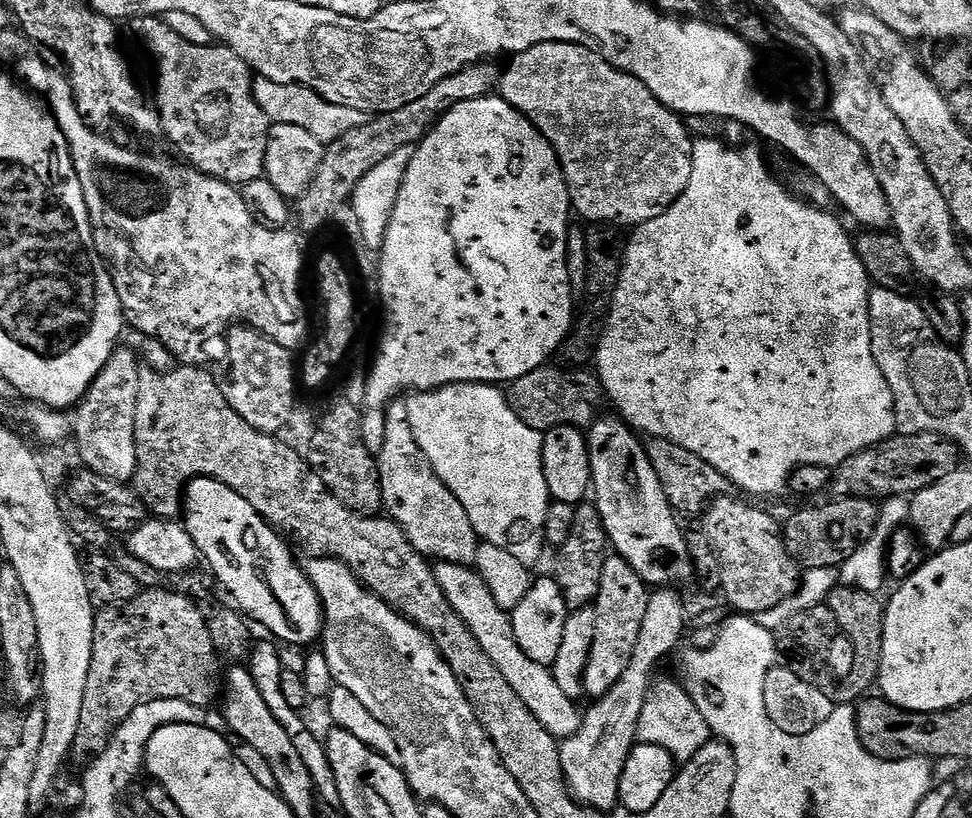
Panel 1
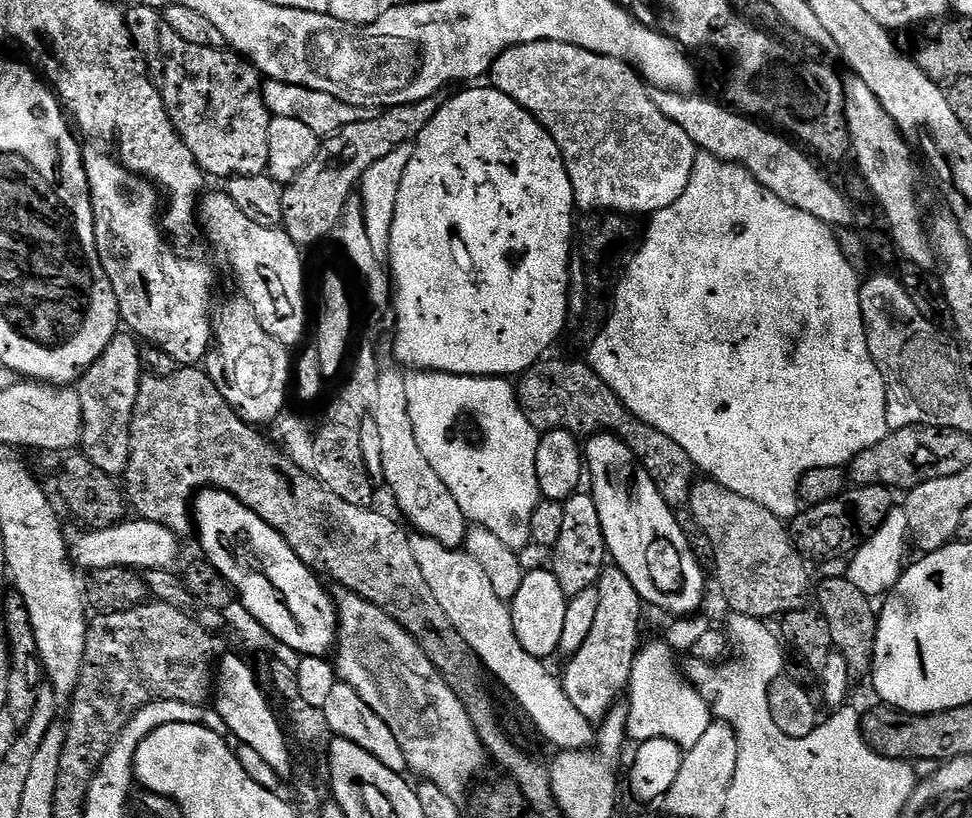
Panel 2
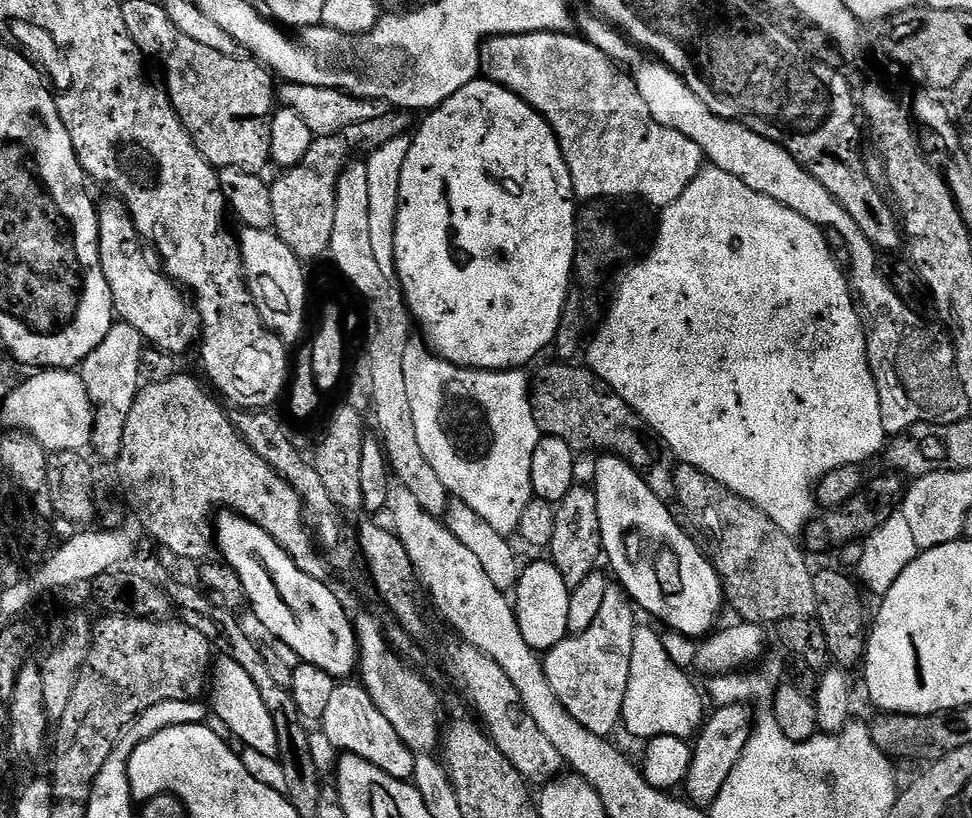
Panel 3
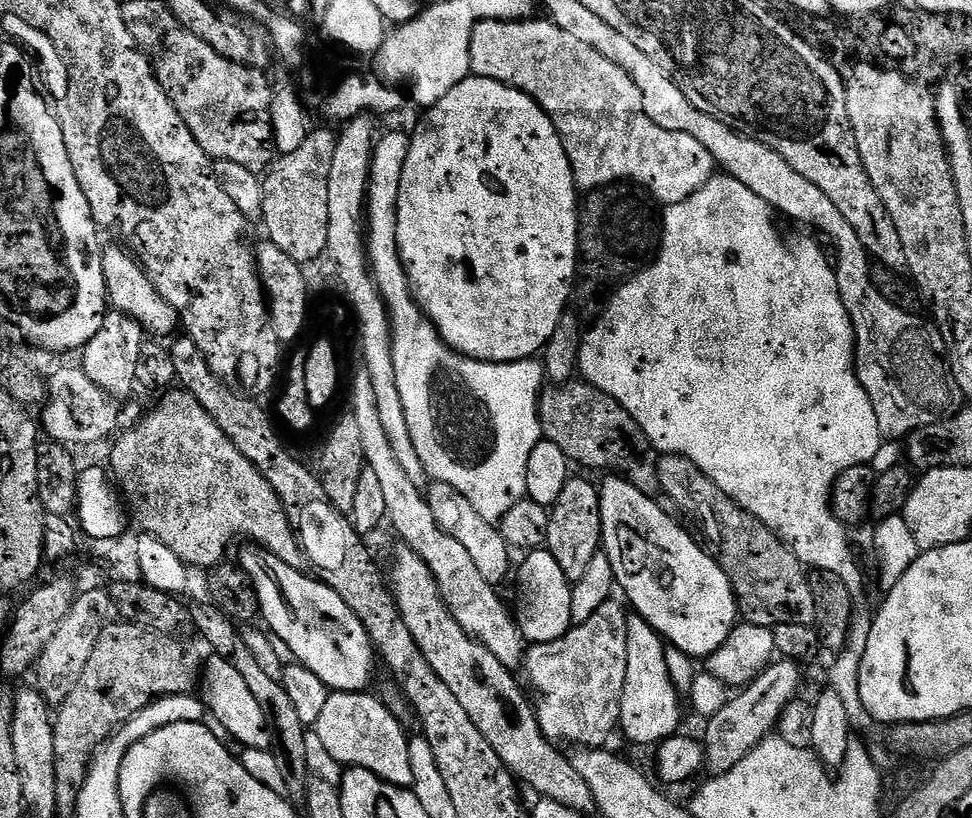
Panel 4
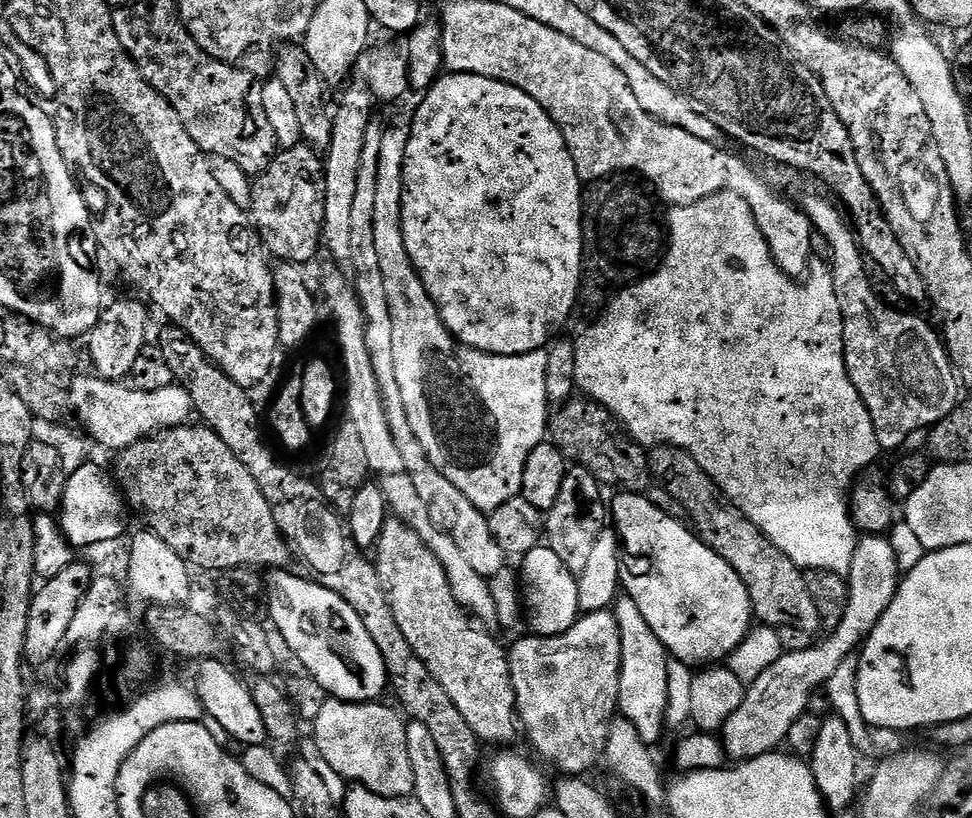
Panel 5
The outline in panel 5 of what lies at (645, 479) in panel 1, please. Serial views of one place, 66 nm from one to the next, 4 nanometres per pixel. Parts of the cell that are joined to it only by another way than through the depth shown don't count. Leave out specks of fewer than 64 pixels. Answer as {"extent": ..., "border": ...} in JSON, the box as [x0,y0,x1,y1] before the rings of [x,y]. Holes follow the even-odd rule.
{"extent":[610,492,754,666],"border":[[[620,492],[617,497],[610,504],[610,524],[620,541],[620,583],[642,610],[642,618],[650,622],[650,630],[658,634],[658,642],[671,659],[689,666],[712,666],[728,658],[754,624],[750,594],[742,586],[742,578],[687,523],[667,517],[648,501],[647,495]]]}

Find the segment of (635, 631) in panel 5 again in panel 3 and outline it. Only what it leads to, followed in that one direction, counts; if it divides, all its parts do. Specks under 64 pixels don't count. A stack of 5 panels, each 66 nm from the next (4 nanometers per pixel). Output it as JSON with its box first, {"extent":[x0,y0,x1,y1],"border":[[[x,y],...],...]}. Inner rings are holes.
{"extent":[623,627,705,742],"border":[[[637,627],[634,634],[634,654],[630,654],[630,682],[626,686],[624,699],[623,727],[628,727],[632,736],[637,736],[641,742],[653,740],[655,736],[679,736],[692,738],[699,733],[705,719],[704,700],[698,689],[692,685],[692,680],[683,669],[670,660],[666,649],[662,646],[661,633],[655,627]]]}

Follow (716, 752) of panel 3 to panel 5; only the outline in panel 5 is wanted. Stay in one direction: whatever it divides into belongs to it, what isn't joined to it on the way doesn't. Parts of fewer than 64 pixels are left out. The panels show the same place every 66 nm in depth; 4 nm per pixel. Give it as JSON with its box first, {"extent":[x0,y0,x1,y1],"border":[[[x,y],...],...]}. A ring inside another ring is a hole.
{"extent":[722,534,902,761],"border":[[[864,534],[859,539],[860,545],[852,552],[852,572],[847,577],[848,607],[841,624],[824,636],[824,644],[817,643],[801,653],[783,653],[764,674],[747,685],[742,706],[726,718],[722,729],[724,754],[729,761],[753,760],[767,752],[777,751],[787,741],[794,722],[809,711],[808,703],[816,688],[825,687],[842,660],[861,647],[882,614],[886,614],[902,579],[894,546],[884,534]]]}

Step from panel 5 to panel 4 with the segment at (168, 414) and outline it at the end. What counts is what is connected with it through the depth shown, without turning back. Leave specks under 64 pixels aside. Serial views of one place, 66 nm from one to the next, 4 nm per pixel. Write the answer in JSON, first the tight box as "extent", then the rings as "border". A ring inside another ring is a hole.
{"extent":[42,367,120,446],"border":[[[83,367],[60,368],[50,378],[50,395],[43,405],[42,428],[49,441],[65,446],[108,440],[120,424],[120,408],[115,399],[90,382]]]}

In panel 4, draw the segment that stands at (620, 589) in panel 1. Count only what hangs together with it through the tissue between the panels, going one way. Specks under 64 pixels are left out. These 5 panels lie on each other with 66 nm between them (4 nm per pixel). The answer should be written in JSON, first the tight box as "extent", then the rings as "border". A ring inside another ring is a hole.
{"extent":[522,599,629,748],"border":[[[619,599],[607,600],[605,604],[598,606],[598,610],[591,618],[586,618],[586,622],[569,628],[567,634],[562,638],[558,638],[554,642],[546,642],[545,644],[534,644],[527,649],[522,672],[528,675],[528,680],[532,683],[533,690],[537,692],[537,696],[534,696],[536,717],[545,738],[548,740],[559,742],[561,745],[576,744],[572,746],[579,746],[580,748],[604,748],[607,745],[607,740],[612,736],[612,731],[614,733],[617,731],[620,722],[620,699],[622,698],[622,690],[626,686],[626,634],[628,633],[629,613],[626,611],[626,608],[624,612],[623,607],[625,608],[625,605]]]}

